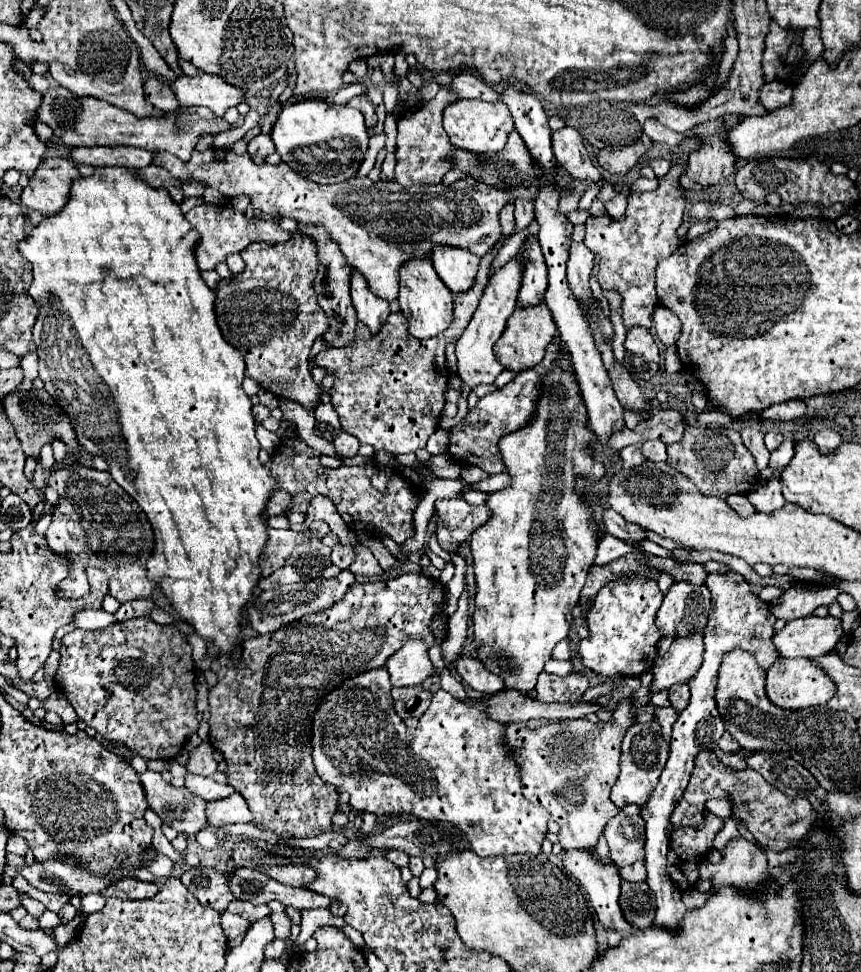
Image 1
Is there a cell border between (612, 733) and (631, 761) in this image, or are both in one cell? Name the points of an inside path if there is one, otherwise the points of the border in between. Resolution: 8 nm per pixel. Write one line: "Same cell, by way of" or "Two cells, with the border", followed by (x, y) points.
Two cells, with the border (621, 809), (612, 802), (611, 791), (620, 775), (621, 743), (633, 723)

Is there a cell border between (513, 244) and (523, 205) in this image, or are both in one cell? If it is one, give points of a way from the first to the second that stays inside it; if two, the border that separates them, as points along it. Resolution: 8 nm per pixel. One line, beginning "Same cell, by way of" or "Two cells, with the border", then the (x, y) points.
Two cells, with the border (516, 231), (524, 230), (524, 228), (527, 228), (534, 221)

